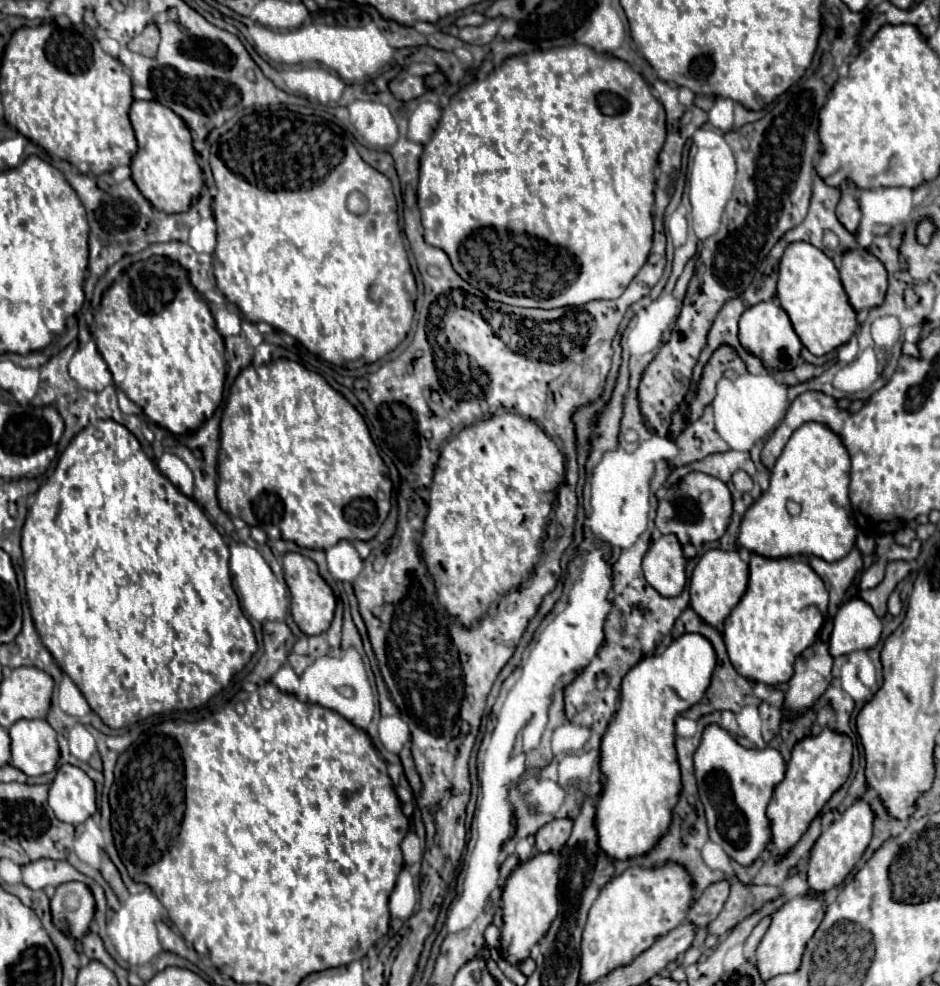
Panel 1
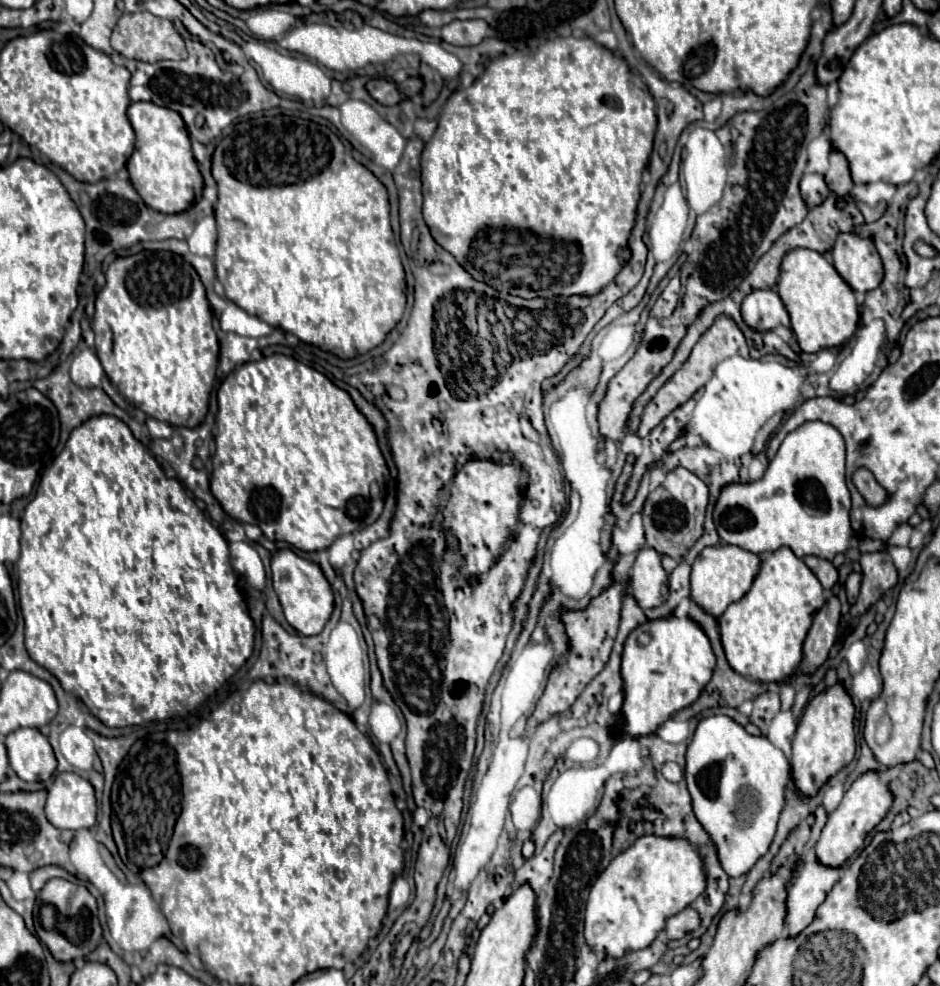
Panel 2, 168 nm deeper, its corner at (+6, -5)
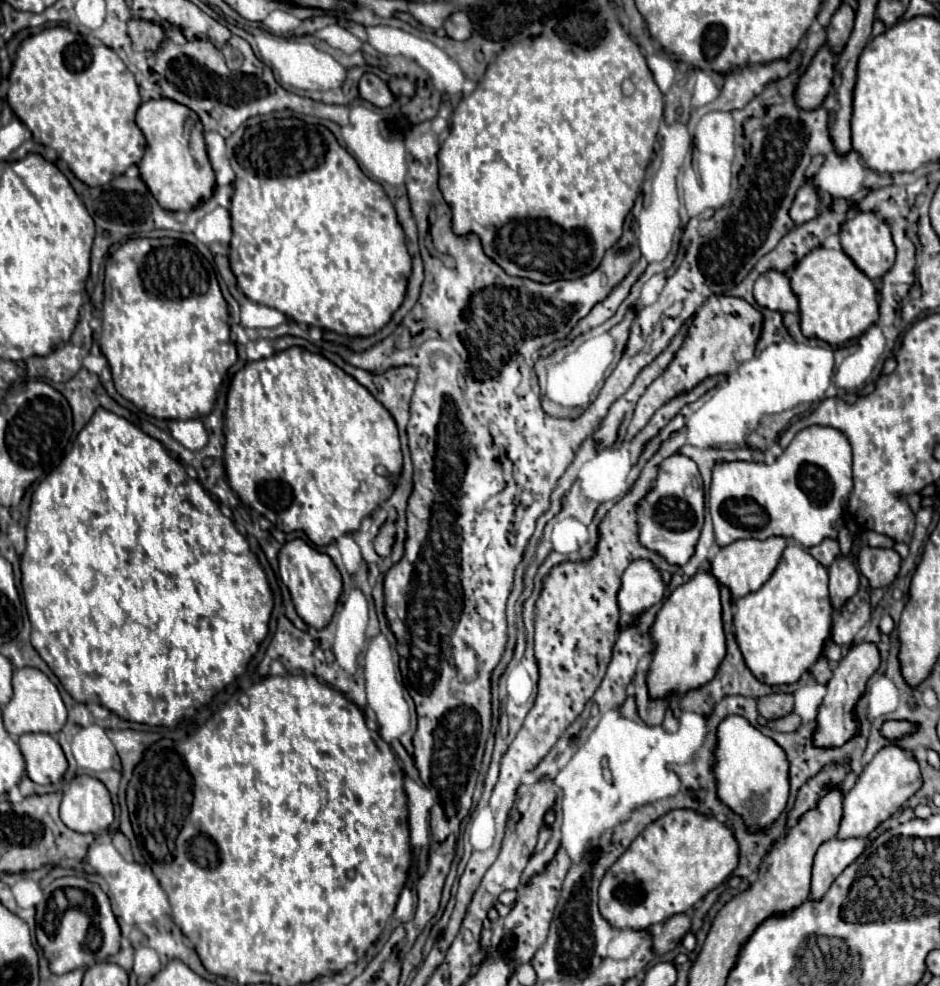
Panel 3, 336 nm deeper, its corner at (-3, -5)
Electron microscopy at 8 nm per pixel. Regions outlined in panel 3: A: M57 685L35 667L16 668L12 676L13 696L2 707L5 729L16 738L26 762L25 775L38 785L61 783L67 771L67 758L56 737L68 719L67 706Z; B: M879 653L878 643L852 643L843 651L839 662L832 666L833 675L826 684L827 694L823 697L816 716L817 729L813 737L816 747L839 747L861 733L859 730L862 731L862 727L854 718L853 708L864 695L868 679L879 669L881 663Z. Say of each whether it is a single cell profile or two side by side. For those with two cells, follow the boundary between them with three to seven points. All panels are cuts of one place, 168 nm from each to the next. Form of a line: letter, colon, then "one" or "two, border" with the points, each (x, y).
A: two, border (55, 737), (46, 732), (24, 732), (17, 739)
B: one

